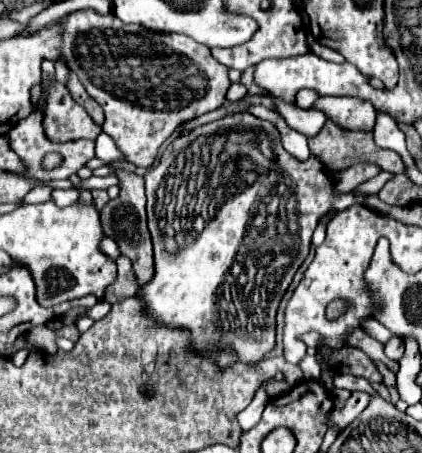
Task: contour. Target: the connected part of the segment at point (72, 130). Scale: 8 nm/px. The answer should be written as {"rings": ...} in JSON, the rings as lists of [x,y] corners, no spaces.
{"rings":[[[53,79],[45,91],[43,129],[49,141],[64,143],[78,139],[96,140],[102,132],[87,111],[73,101],[67,87]]]}

